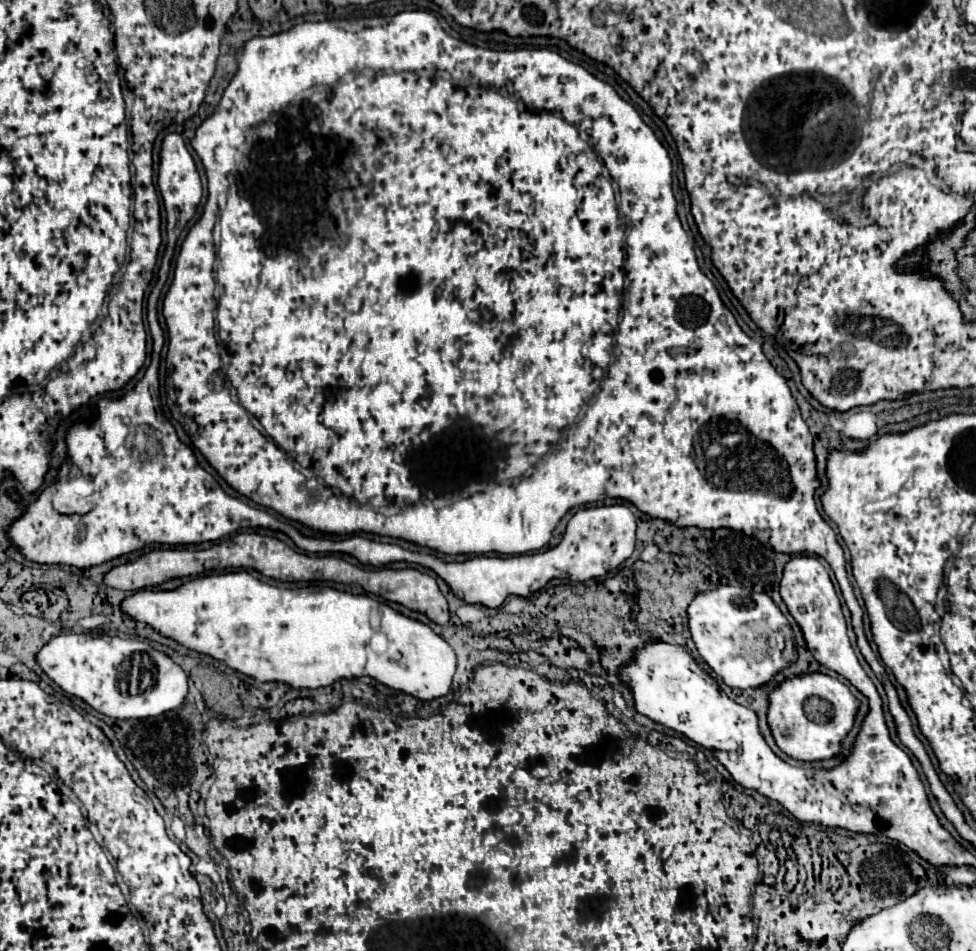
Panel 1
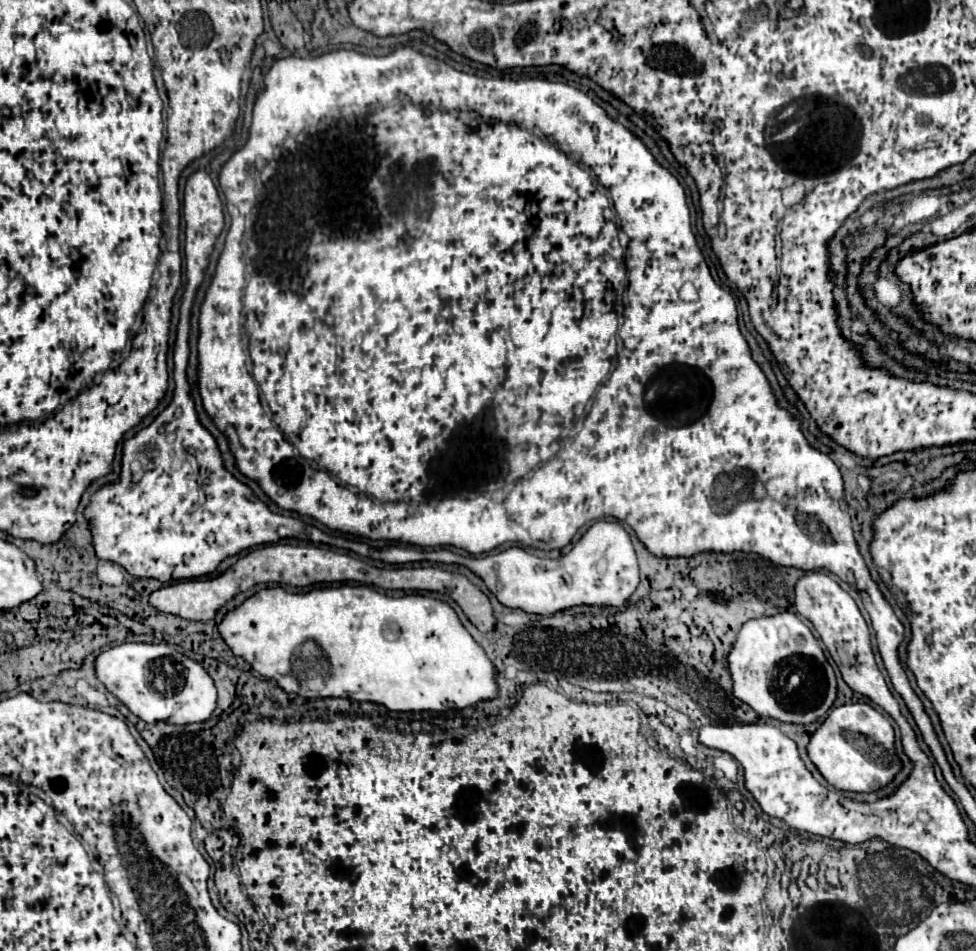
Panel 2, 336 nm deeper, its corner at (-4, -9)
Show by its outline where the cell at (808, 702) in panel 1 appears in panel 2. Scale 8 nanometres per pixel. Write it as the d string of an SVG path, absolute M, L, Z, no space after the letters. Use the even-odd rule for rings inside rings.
M852 703L830 711L828 719L810 739L808 757L832 787L852 793L870 793L892 783L902 771L902 763L898 763L894 753L894 741L894 729L884 715L866 703Z

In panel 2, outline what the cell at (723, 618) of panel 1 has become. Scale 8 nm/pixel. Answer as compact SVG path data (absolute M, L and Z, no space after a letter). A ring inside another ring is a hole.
M774 615L744 623L738 631L738 639L728 655L730 673L734 681L734 697L750 705L758 715L770 717L782 723L810 725L824 717L836 701L836 675L824 657L812 631L796 615Z

